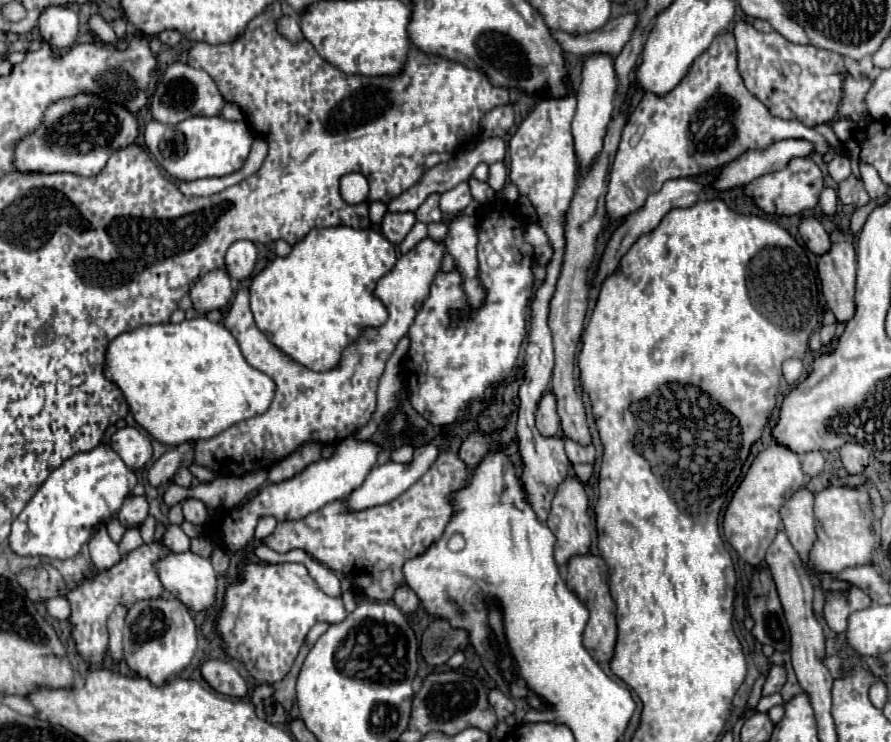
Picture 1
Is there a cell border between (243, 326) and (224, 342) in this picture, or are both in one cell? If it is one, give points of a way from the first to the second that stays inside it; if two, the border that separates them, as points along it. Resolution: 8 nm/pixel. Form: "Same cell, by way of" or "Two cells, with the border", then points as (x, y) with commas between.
Two cells, with the border (268, 409), (274, 399), (276, 389), (274, 381), (267, 374), (252, 368), (246, 362), (238, 342), (236, 342), (232, 333), (221, 323)

